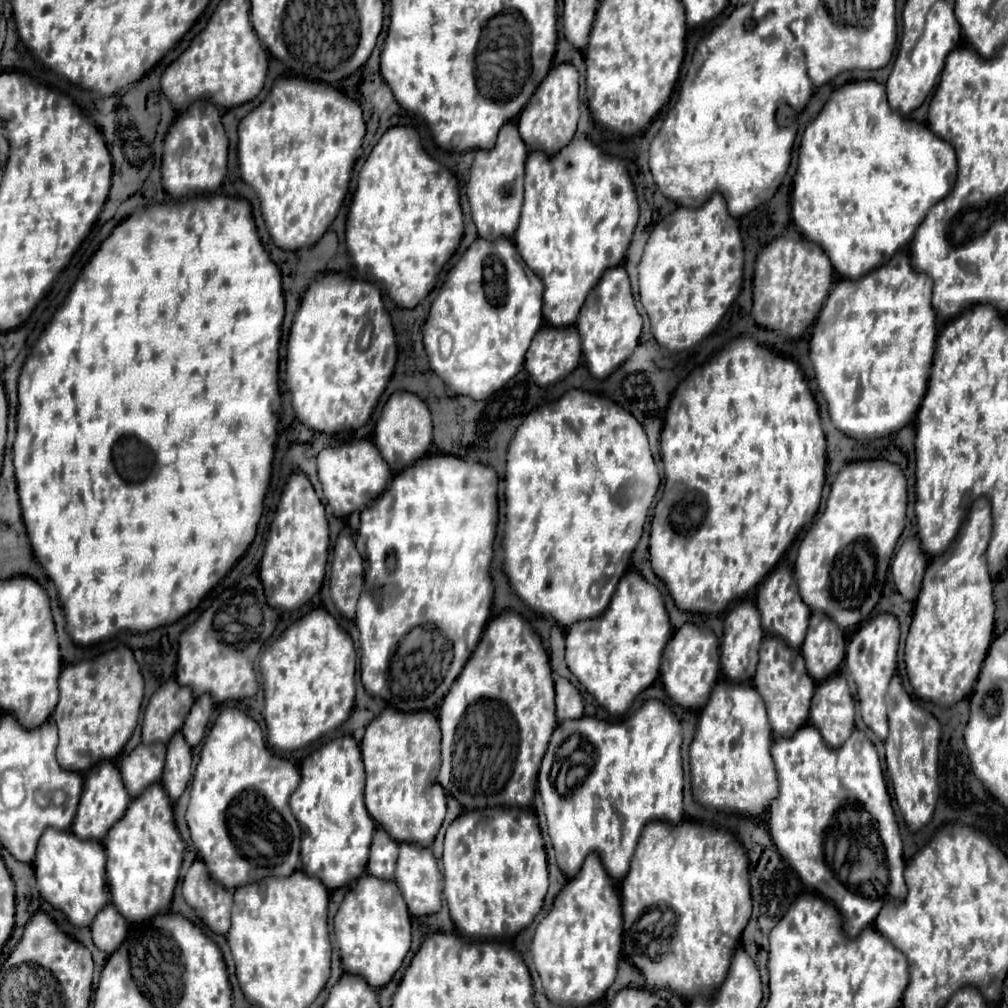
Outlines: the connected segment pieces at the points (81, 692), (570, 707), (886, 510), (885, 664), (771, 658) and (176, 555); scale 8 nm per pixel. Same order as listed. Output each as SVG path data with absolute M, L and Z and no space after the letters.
M121 646L95 660L65 664L59 674L59 704L53 720L59 728L57 762L65 770L85 772L99 760L113 760L131 738L143 700L143 674L131 652Z
M557 678L555 680L555 690L557 690L555 704L557 704L557 718L559 720L583 716L581 694L567 678Z
M883 458L845 462L831 484L823 514L799 546L795 580L803 602L827 612L843 630L869 618L881 598L889 560L905 526L907 480L901 468Z
M877 614L869 622L861 624L857 632L853 634L849 646L845 664L849 668L851 678L857 684L857 696L861 704L861 716L863 722L877 734L877 738L887 738L887 704L885 704L885 692L891 676L897 670L897 646L899 646L899 624L893 614Z
M767 634L763 638L753 684L755 688L759 688L759 694L767 704L769 724L775 736L791 736L791 732L807 722L811 696L815 692L815 680L811 680L811 676L807 674L801 652L787 646L779 636Z
M213 194L213 196L197 196L197 198L187 198L181 202L167 202L167 204L149 204L145 208L135 210L131 216L127 216L123 222L119 222L113 232L101 242L99 250L93 254L93 258L87 262L83 272L79 274L77 282L73 284L71 292L67 294L65 302L59 306L55 312L51 324L45 328L45 332L39 336L35 346L31 348L31 354L27 356L21 376L18 380L18 412L17 412L17 438L13 444L13 464L15 467L15 478L17 478L17 490L19 500L21 500L21 510L23 510L23 520L25 528L31 540L33 554L37 556L39 564L47 572L47 576L55 582L59 590L59 600L61 602L65 618L67 618L67 632L77 644L93 644L103 638L115 636L119 630L127 628L131 632L147 632L157 626L165 626L169 622L175 622L189 610L197 608L201 598L233 568L233 564L245 554L249 544L253 542L257 522L263 512L263 498L267 492L267 484L271 478L271 462L273 462L273 446L275 446L275 436L277 436L277 422L279 422L279 410L281 410L281 400L279 400L279 338L281 338L281 322L285 314L285 298L283 298L283 288L281 288L281 270L277 268L275 262L271 262L269 254L263 250L253 216L251 216L251 204L249 200L243 198L233 198L233 196L223 196L223 194Z

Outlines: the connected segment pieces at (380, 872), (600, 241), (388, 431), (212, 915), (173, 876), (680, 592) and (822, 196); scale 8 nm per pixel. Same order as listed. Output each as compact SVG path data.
M377 828L373 842L371 842L371 854L369 854L369 874L379 876L383 880L391 880L393 872L395 872L395 860L397 860L397 852L399 852L399 842L393 840L389 836L389 832L385 828Z
M575 134L555 156L529 152L525 200L513 242L545 284L543 316L549 324L575 324L579 308L599 276L625 260L637 220L639 202L625 162L605 154L587 136Z
M393 392L377 420L375 444L393 470L403 470L425 456L431 446L431 414L427 404L413 392Z
M195 860L183 880L183 898L197 910L197 916L217 934L227 934L231 926L233 894L215 882L203 860Z
M155 782L145 788L127 808L125 816L109 830L103 840L107 852L107 880L111 902L129 922L141 922L167 912L179 880L185 844L173 820L173 804L165 788Z
M733 340L721 352L717 352L707 364L689 372L689 376L677 386L669 402L667 420L661 432L661 460L665 464L665 496L669 498L661 498L657 502L655 506L657 514L653 514L653 522L651 522L653 536L649 542L649 554L651 554L653 570L667 584L675 604L681 610L719 614L727 610L731 602L737 602L735 598L743 598L745 592L753 590L771 572L771 568L775 568L777 560L793 542L793 538L799 534L799 530L803 530L819 510L821 490L825 482L825 464L827 464L825 434L821 428L819 406L809 390L803 372L791 358L783 358L755 340Z
M875 80L847 82L837 88L821 112L807 124L793 178L793 222L807 240L815 240L835 264L841 278L857 280L891 260L897 250L911 244L927 212L951 192L957 176L955 148L935 136L925 124L891 112L885 84Z

